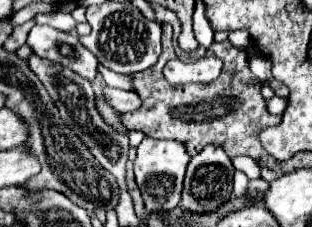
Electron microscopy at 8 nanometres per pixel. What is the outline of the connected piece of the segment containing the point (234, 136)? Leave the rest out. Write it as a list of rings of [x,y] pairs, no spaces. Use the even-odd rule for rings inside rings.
[[[162,25],[161,45],[163,52],[157,64],[133,76],[133,90],[141,96],[143,106],[139,112],[123,114],[121,122],[129,130],[141,130],[151,138],[177,140],[185,144],[189,156],[195,156],[207,144],[219,144],[229,158],[239,156],[239,146],[253,146],[253,136],[257,134],[255,130],[269,126],[269,110],[265,98],[261,96],[261,82],[251,74],[247,52],[233,46],[229,40],[213,42],[207,50],[207,56],[217,56],[223,60],[221,76],[211,84],[171,86],[161,74],[165,62],[175,58],[173,29],[170,25]]]

